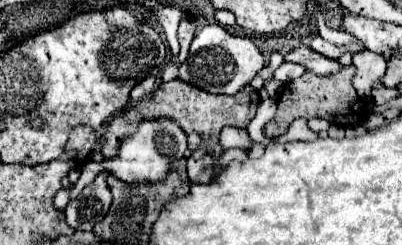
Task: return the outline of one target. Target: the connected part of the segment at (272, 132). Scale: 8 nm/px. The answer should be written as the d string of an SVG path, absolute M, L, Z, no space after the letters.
M348 66L346 68L346 86L334 86L334 90L330 88L330 84L326 82L326 78L316 78L314 74L306 72L300 80L294 80L290 84L286 84L280 100L278 100L278 110L276 110L276 116L274 120L268 122L268 126L264 128L266 136L268 138L278 138L280 134L284 134L288 130L288 124L296 118L326 118L330 124L350 124L350 126L356 126L356 124L362 124L364 118L366 118L366 104L360 100L360 96L356 94L354 86L352 86L352 78L356 74L356 68L354 66Z

